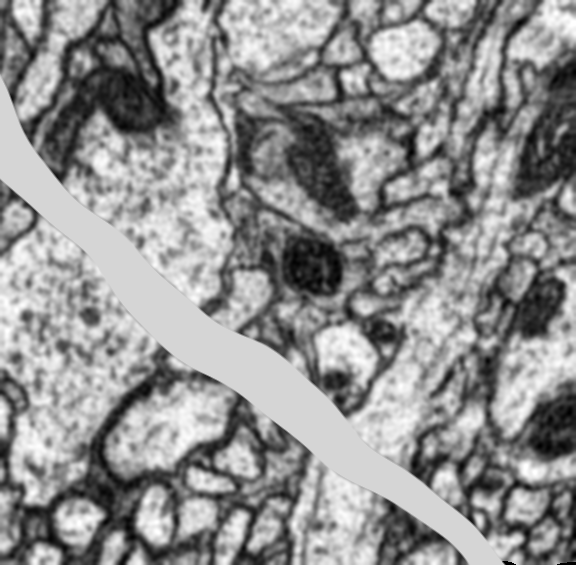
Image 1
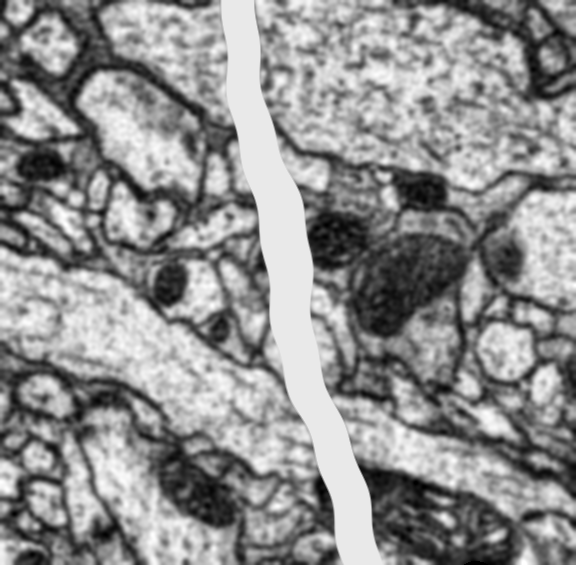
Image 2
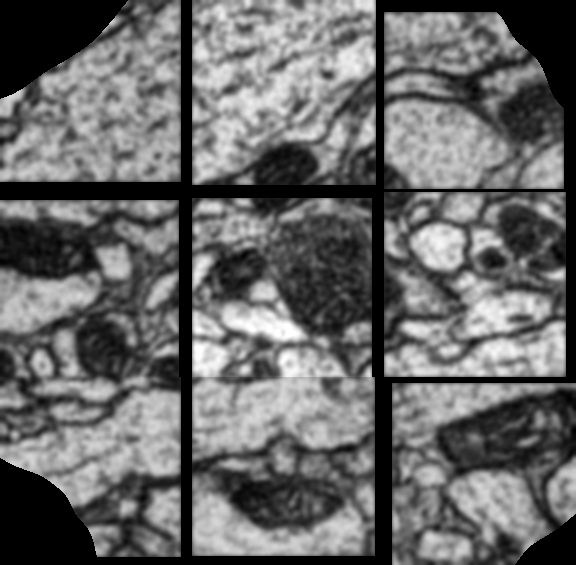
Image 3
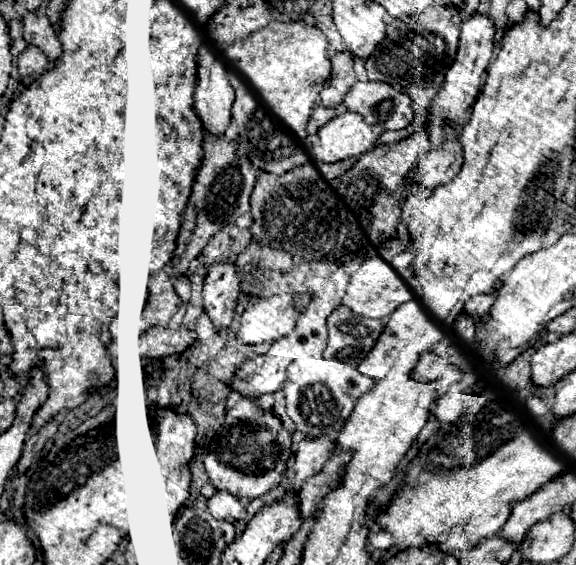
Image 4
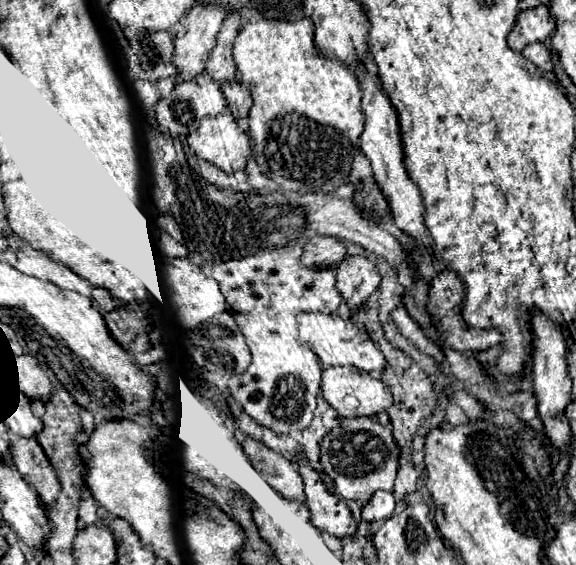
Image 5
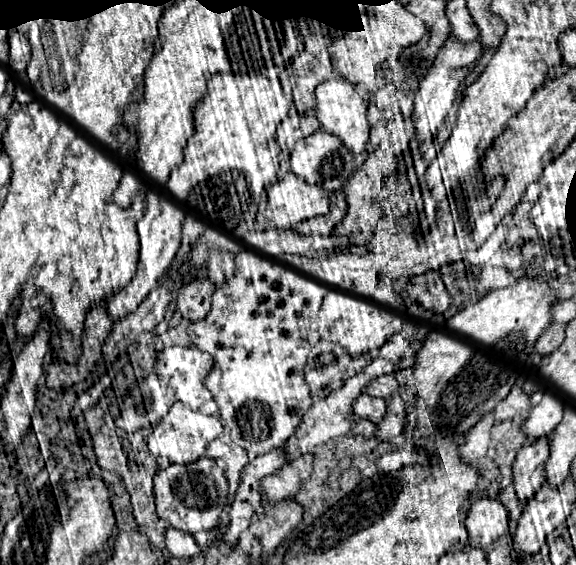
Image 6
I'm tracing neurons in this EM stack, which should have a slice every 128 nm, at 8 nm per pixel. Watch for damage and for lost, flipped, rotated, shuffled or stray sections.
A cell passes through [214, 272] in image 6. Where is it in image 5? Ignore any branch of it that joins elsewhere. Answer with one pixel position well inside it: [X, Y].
[321, 253]

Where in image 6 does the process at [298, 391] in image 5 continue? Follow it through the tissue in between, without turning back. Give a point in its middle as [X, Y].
[261, 327]

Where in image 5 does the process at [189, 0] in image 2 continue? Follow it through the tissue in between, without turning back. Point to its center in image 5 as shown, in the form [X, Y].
[575, 412]

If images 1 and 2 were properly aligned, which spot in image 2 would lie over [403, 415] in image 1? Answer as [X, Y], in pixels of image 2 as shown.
[132, 356]

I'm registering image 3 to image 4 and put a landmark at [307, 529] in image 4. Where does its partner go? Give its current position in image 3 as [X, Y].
[73, 423]

